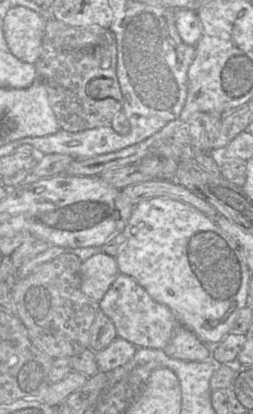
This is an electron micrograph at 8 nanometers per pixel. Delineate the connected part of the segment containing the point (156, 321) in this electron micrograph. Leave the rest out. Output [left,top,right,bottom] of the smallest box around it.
[99,273,179,350]

